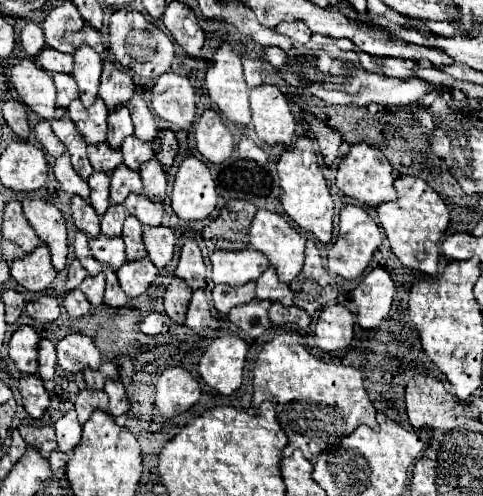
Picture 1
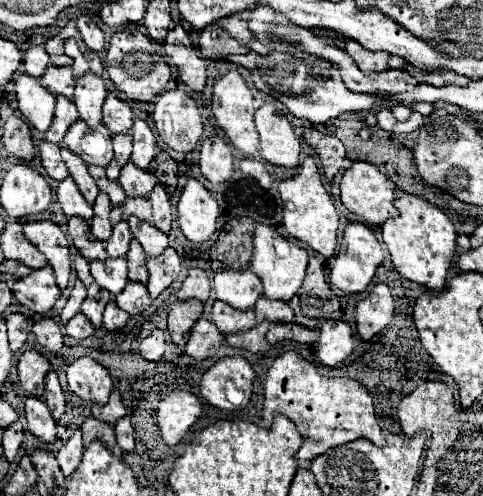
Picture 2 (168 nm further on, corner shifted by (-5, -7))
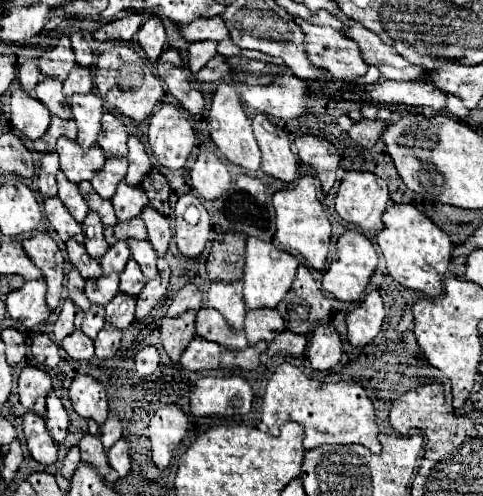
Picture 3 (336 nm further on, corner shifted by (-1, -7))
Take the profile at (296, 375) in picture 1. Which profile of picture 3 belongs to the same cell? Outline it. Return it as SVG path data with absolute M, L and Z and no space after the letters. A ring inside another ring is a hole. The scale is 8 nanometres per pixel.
M283 363L277 367L277 371L267 383L261 417L263 417L261 421L267 427L277 427L287 421L301 423L305 427L305 449L313 449L327 443L337 443L337 445L359 443L367 447L371 453L381 453L373 403L367 397L365 389L357 383L313 381L305 377L297 367Z

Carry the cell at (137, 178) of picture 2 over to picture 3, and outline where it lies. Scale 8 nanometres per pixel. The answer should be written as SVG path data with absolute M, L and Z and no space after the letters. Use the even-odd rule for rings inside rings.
M123 181L119 183L111 203L119 221L131 221L141 215L141 211L149 205L149 199L141 187L127 187L127 183Z

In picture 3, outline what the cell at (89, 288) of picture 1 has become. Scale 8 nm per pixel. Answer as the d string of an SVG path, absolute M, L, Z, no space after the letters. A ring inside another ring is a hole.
M91 307L85 313L77 313L75 315L75 329L83 331L87 337L95 339L97 333L105 327L105 319L103 319L103 307Z

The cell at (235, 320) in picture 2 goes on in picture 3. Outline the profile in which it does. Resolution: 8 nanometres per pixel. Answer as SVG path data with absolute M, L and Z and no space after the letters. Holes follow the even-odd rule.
M199 309L197 311L197 319L195 319L195 327L197 327L197 335L201 339L207 341L215 341L227 349L245 349L247 347L247 339L243 333L233 333L227 327L227 321L223 319L223 315L219 315L219 311L215 309Z

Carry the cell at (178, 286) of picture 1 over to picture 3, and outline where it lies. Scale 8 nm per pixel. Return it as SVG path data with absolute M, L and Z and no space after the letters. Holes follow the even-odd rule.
M187 311L179 319L163 319L159 331L165 353L173 363L177 363L195 337L195 311Z

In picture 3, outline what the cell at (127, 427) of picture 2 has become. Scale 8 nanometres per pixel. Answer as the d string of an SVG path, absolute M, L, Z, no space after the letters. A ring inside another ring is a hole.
M119 439L119 441L111 447L111 451L107 451L107 457L109 457L109 465L117 471L119 479L123 479L123 477L129 473L129 467L131 467L129 449L127 449L125 439Z

